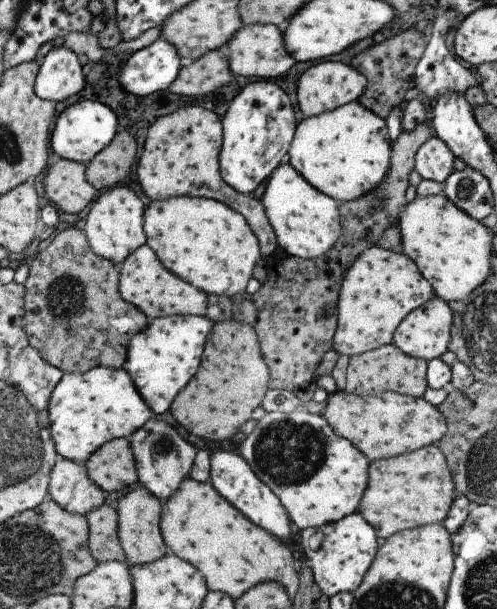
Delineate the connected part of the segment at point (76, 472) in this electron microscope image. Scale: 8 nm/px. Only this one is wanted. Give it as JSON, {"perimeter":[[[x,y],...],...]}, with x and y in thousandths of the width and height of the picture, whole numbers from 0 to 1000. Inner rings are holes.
{"perimeter":[[[115,747],[99,775],[95,816],[123,836],[169,847],[209,826],[209,811],[177,787],[167,760]]]}

